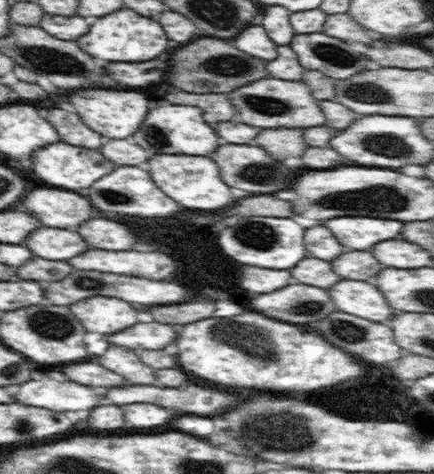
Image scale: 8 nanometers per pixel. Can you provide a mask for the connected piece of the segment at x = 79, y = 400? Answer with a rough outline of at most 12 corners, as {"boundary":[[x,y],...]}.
{"boundary":[[25,381],[17,403],[87,411],[107,389],[73,381]]}

